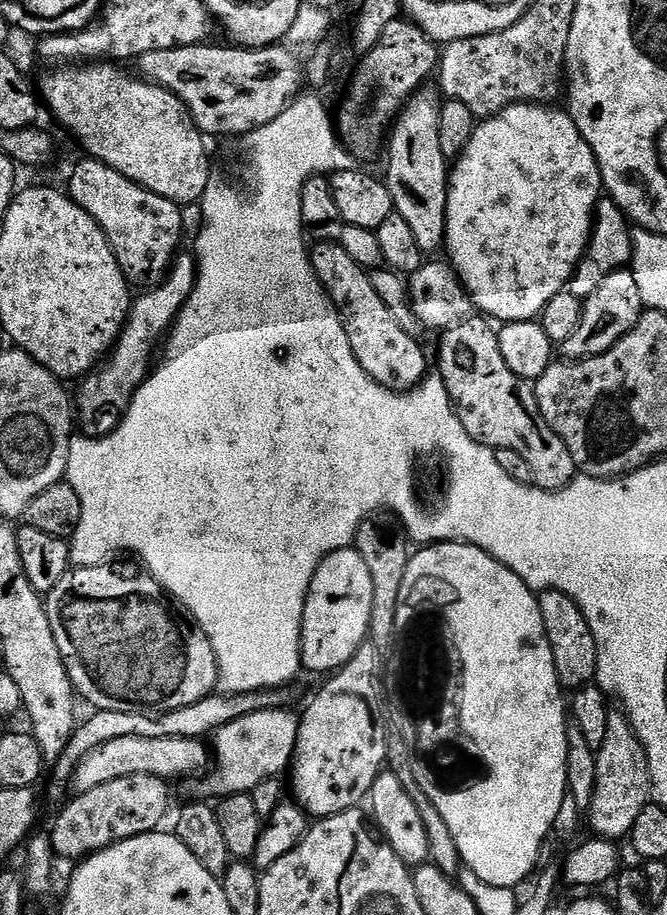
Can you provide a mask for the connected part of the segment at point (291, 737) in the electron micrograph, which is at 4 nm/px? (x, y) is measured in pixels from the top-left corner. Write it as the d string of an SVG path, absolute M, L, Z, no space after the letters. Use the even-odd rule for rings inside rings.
M287 707L267 708L264 712L255 712L249 716L238 718L226 726L222 726L214 734L216 748L214 744L214 756L220 759L220 773L209 782L208 788L212 792L217 792L217 797L235 796L237 794L251 793L253 788L271 776L280 776L289 771L292 757L296 755L296 743L300 733L299 715L288 712Z

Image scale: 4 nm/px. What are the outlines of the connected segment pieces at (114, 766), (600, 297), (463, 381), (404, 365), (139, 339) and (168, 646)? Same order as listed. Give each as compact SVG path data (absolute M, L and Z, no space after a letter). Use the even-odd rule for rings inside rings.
M114 738L114 742L106 742L106 746L98 746L98 750L90 753L76 768L70 781L77 793L94 790L94 786L102 786L106 782L114 782L127 776L192 776L200 772L210 760L210 748L203 739L175 740L174 738Z
M621 270L610 274L594 294L590 294L584 301L584 313L578 330L574 330L571 338L566 338L562 345L562 352L569 360L585 360L587 356L606 354L617 342L638 322L638 318L646 310L642 302L642 294L638 294L638 282L634 282L634 274L631 270Z
M473 318L447 329L440 340L438 375L444 379L462 426L466 426L479 444L493 450L505 448L522 454L522 458L526 458L534 470L535 487L556 492L576 479L576 463L574 458L570 458L570 450L566 450L566 442L562 442L546 418L542 418L535 387L519 380L514 370L506 366L502 346L498 346L497 329L491 326L487 319Z
M338 242L313 243L310 248L312 269L324 293L330 298L332 305L344 324L346 334L350 338L350 346L354 350L354 358L362 366L362 370L374 382L392 392L407 394L424 383L429 375L428 360L420 349L420 340L406 334L402 326L398 326L394 314L386 310L382 298L374 290L374 282L369 269L358 266L346 250Z
M177 255L172 261L172 271L165 276L162 283L149 287L145 296L137 295L132 305L132 311L128 313L128 323L124 325L124 330L116 341L116 347L112 349L110 355L79 385L80 404L78 400L78 424L85 433L93 438L108 436L120 425L120 419L128 411L132 399L137 390L144 385L145 380L150 375L154 359L152 355L156 352L156 343L163 341L167 337L175 319L180 311L184 309L184 303L190 298L190 294L196 285L198 275L198 265L191 255Z
M105 562L102 564L95 564L92 568L77 567L75 570L69 571L66 578L62 578L62 582L58 582L58 586L54 586L54 590L47 593L46 607L48 610L48 617L50 618L50 630L54 630L54 642L58 642L58 650L62 654L64 659L64 665L68 671L69 678L72 679L72 687L77 697L89 700L93 705L93 709L101 712L139 712L141 710L151 710L153 713L159 714L162 712L169 712L170 710L178 710L182 706L194 706L194 702L202 702L202 698L213 695L217 691L218 681L220 679L220 667L216 661L216 655L214 654L214 646L210 646L210 638L206 638L206 634L202 630L202 626L198 626L198 622L194 617L187 612L187 610L181 610L178 607L177 601L173 600L171 596L165 592L161 584L157 584L156 579L152 577L152 573L145 570L139 563L136 564L116 564L117 562Z

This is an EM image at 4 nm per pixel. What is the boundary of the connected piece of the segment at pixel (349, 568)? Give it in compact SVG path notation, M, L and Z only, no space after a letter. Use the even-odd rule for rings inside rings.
M355 547L343 548L334 554L330 554L318 566L318 570L314 574L314 578L308 587L308 597L304 599L304 617L302 618L302 626L300 627L300 658L305 669L308 668L312 672L328 672L335 673L350 662L350 658L354 658L354 654L369 639L369 628L371 626L371 610L374 606L374 582L371 580L370 570L367 569L366 562L362 562L362 558L356 553Z

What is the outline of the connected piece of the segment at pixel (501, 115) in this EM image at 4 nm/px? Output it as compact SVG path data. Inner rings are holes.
M512 104L502 109L496 116L489 116L477 123L474 134L466 146L462 155L455 157L448 177L448 201L446 202L446 230L444 231L444 248L447 263L452 265L456 276L464 284L464 289L471 296L473 305L480 308L485 317L493 321L500 320L504 324L513 324L523 320L536 320L544 307L554 294L565 291L568 281L576 273L584 252L588 249L588 243L592 237L592 221L596 211L596 203L602 199L602 181L600 179L600 167L594 158L594 150L582 138L578 126L567 111L556 109L556 106L543 104Z

